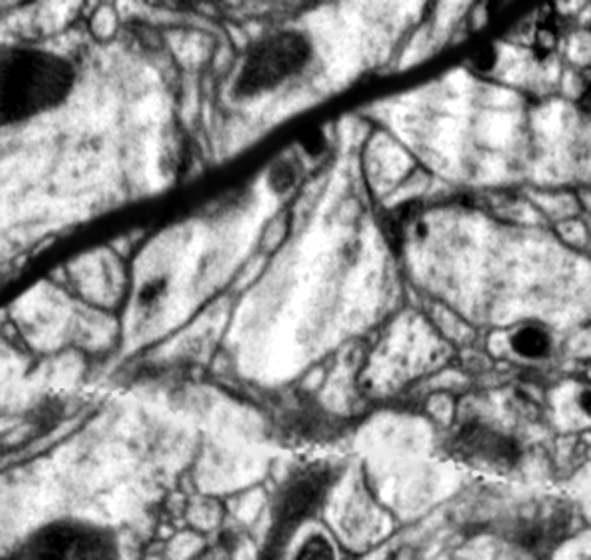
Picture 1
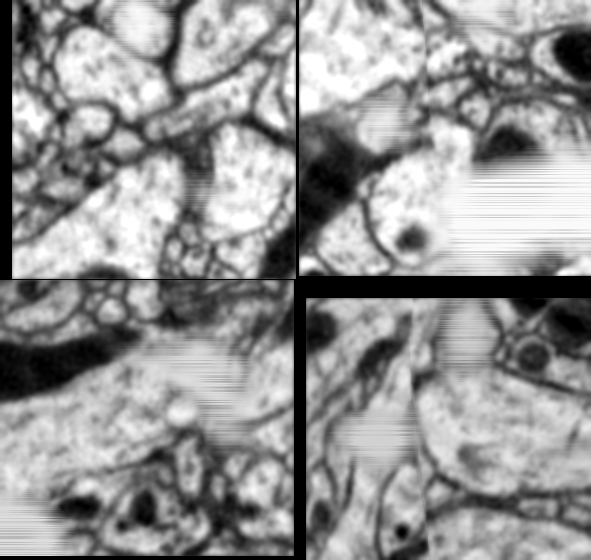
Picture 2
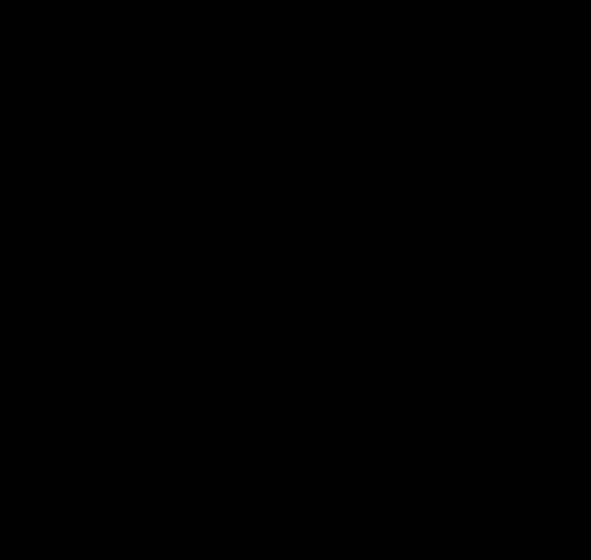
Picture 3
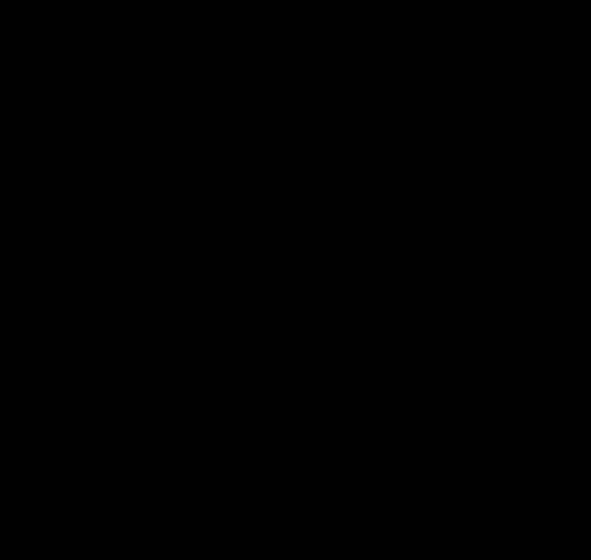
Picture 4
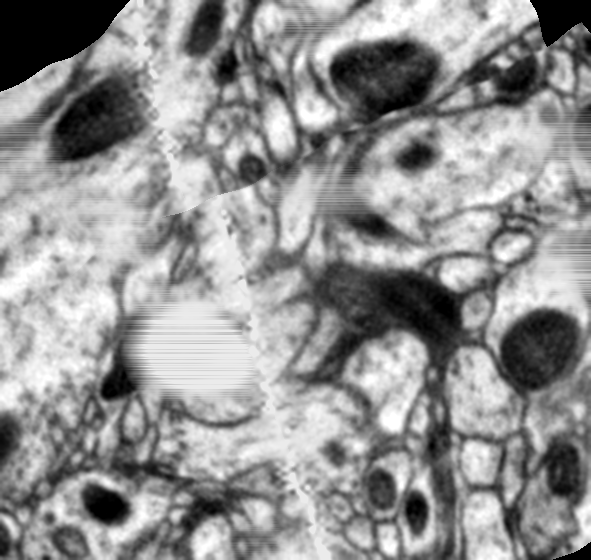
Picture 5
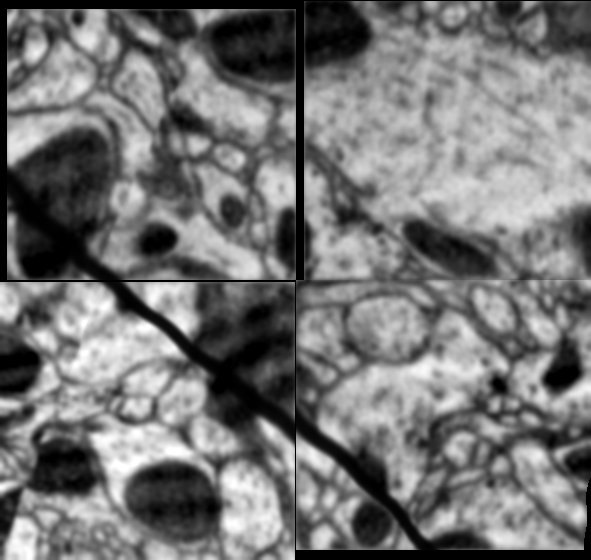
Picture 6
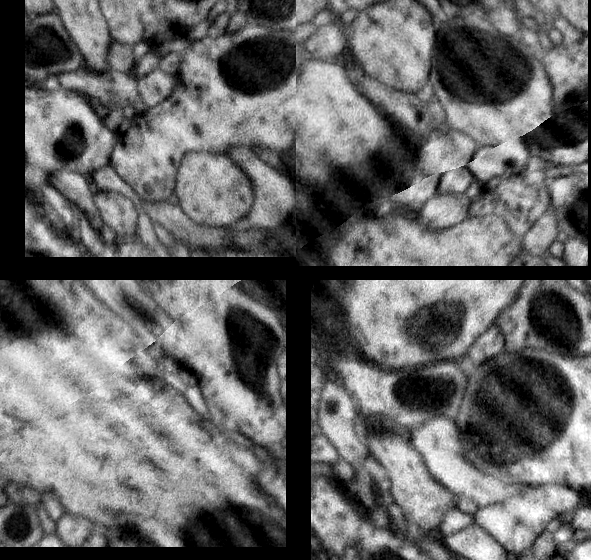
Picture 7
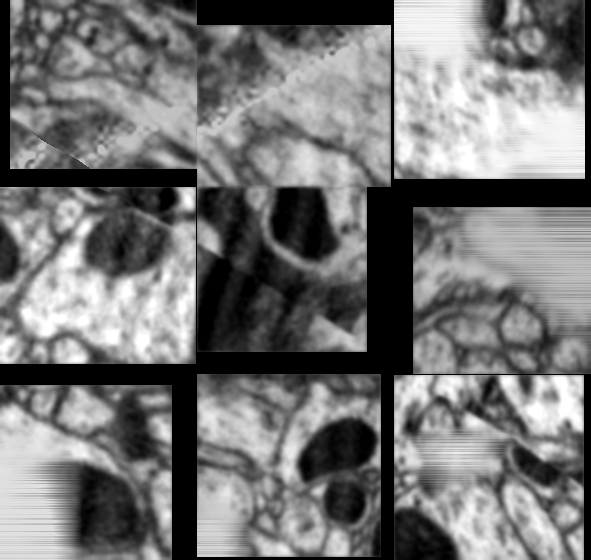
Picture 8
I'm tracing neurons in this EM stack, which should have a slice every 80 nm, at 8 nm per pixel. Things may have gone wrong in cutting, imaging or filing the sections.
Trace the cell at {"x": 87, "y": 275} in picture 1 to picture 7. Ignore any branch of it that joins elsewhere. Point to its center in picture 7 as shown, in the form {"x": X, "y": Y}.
{"x": 211, "y": 188}

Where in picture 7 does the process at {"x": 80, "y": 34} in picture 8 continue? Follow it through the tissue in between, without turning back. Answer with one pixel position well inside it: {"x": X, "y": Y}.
{"x": 474, "y": 544}

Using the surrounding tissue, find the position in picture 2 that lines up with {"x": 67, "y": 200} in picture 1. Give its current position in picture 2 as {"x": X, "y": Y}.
{"x": 55, "y": 464}

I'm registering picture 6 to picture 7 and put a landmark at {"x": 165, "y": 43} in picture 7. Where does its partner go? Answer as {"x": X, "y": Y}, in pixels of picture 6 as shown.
{"x": 451, "y": 489}

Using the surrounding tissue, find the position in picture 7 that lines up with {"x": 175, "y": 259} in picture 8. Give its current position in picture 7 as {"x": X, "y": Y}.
{"x": 376, "y": 319}

